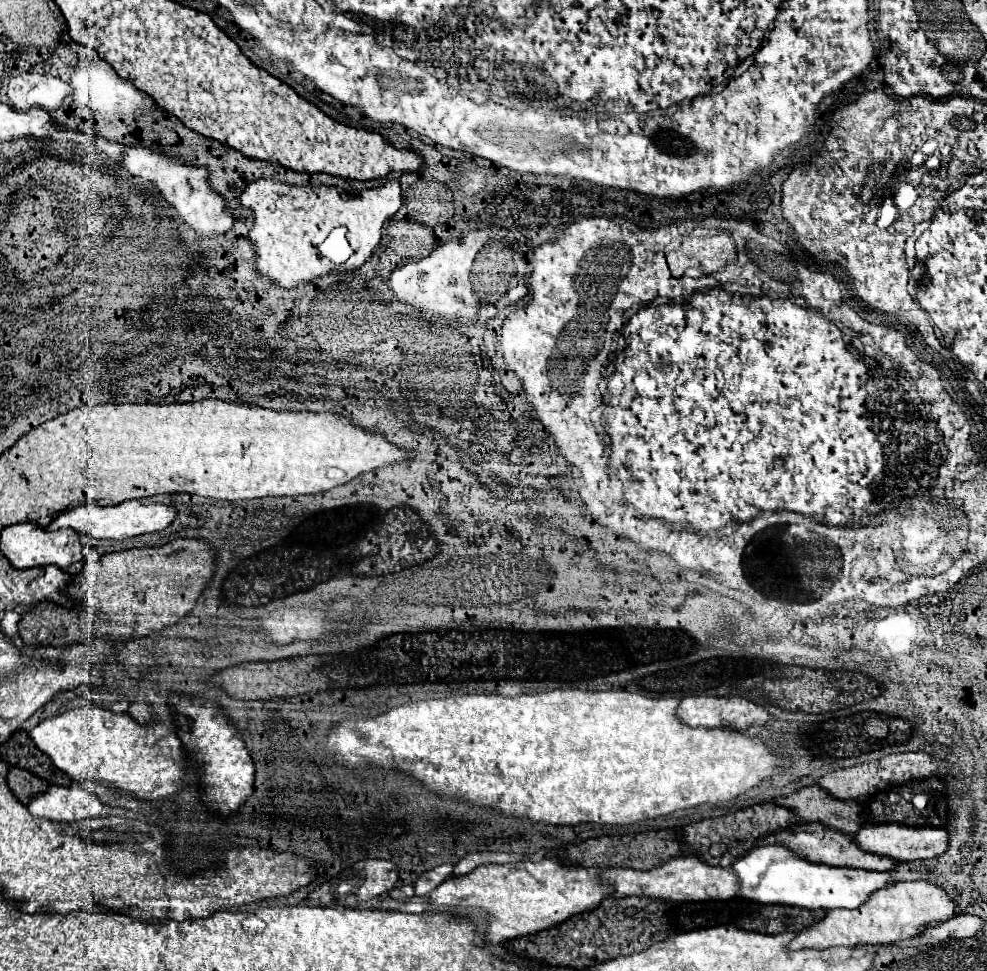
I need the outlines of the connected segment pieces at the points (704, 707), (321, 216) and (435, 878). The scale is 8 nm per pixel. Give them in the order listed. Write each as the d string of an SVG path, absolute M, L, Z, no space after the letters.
M738 695L732 697L686 697L682 699L678 707L678 717L688 723L690 727L724 727L724 729L736 729L744 731L752 725L764 725L772 715L766 707L756 705L754 701L742 699Z
M258 179L258 181L252 181L244 189L244 193L240 195L240 201L242 201L242 205L246 205L254 211L254 227L248 237L258 247L258 263L256 265L258 265L260 275L272 279L276 285L282 285L286 289L296 287L300 281L312 281L318 275L328 275L332 271L338 271L332 267L324 267L324 263L320 263L320 253L316 249L316 245L320 245L334 227L348 229L346 239L348 239L350 247L354 249L352 265L346 265L346 269L360 267L370 257L372 249L380 243L380 227L384 225L384 221L388 217L392 217L402 205L398 181L386 183L380 189L364 189L360 193L346 193L346 191L340 191L338 187L328 187L328 185L302 187L302 185L290 185L290 183L276 183L270 179Z
M440 865L440 867L434 867L426 873L422 873L414 883L414 895L416 897L426 897L432 889L436 889L444 879L450 877L452 869L454 869L452 865Z

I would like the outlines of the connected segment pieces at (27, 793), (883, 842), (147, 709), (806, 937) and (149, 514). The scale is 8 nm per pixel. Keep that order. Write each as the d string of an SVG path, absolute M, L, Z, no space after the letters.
M10 767L10 771L8 771L8 787L10 787L12 793L18 797L20 803L28 805L28 801L30 801L34 795L46 791L48 781L36 777L34 773L30 773L30 771L26 771L26 769Z
M887 823L868 825L856 833L856 843L870 853L888 855L896 861L916 861L916 859L932 859L940 857L948 849L948 831L934 827L906 827L904 824Z
M134 703L130 709L128 709L128 715L132 715L134 719L138 721L152 721L152 707L146 705L146 703Z
M928 881L896 883L870 895L870 899L858 909L832 909L816 925L804 929L792 943L790 949L828 949L828 947L856 947L856 945L890 945L896 941L912 939L922 935L928 927L944 923L958 915L958 907L948 893Z
M130 499L120 505L112 507L94 507L94 505L80 505L78 509L60 513L46 529L60 529L70 527L76 533L86 533L94 539L128 539L144 533L156 533L166 529L176 517L176 507L170 503L156 503L154 499Z

